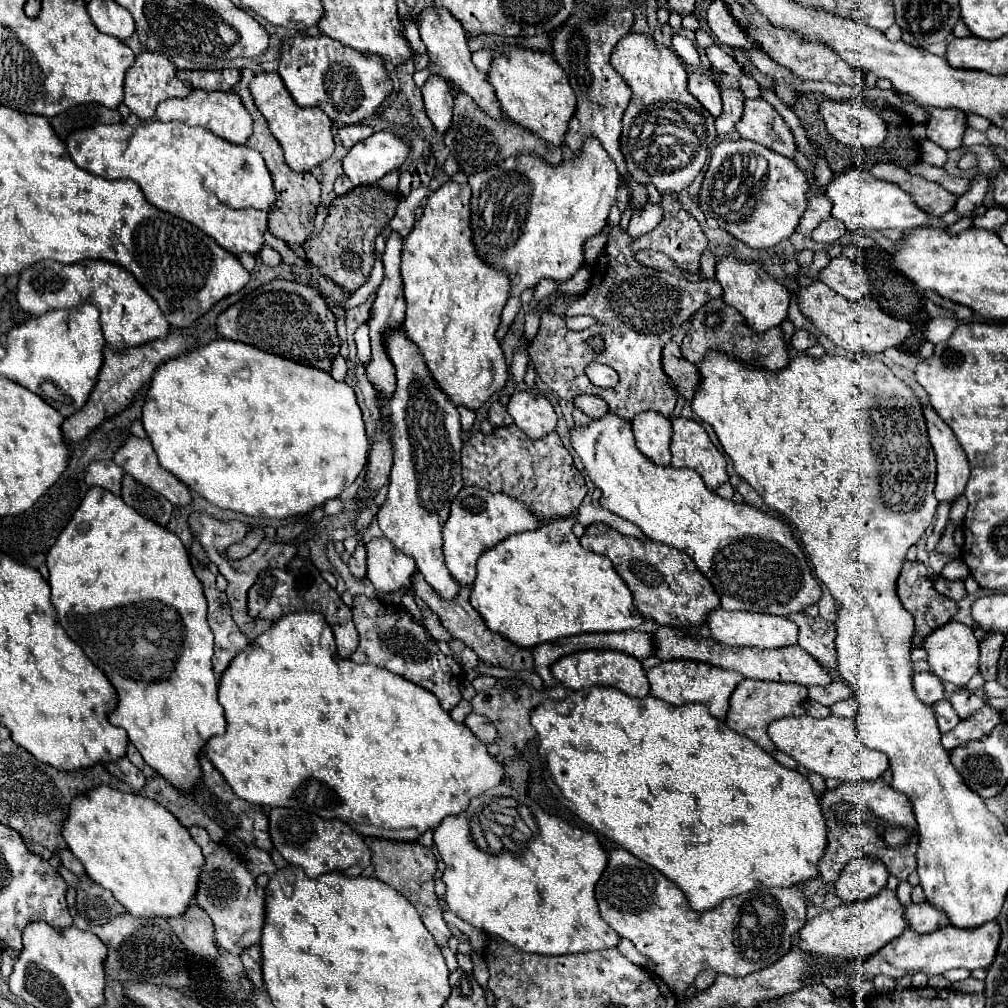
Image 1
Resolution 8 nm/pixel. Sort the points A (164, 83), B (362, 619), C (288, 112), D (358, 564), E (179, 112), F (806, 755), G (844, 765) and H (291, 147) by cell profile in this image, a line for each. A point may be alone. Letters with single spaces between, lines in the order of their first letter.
A
B
C H
D
E
F G

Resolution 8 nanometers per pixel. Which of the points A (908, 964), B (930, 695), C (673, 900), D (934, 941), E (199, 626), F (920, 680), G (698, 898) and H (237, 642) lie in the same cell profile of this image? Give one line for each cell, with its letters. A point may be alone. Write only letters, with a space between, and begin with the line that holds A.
A D
B F
C
E
G
H

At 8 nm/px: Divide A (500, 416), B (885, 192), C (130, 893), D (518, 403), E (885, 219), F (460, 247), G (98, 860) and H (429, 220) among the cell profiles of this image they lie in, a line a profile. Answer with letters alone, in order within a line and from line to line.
A
B E
C G
D
F H

